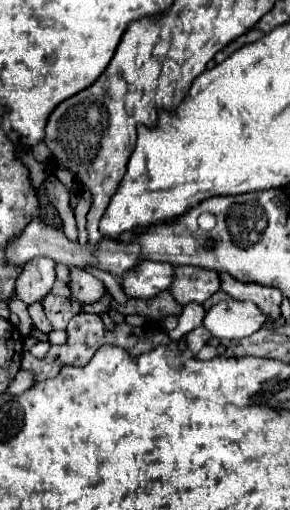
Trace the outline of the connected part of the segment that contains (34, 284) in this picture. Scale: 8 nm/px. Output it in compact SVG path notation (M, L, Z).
M32 259L22 271L22 277L16 281L16 295L22 303L32 305L36 301L42 301L46 293L50 293L52 285L56 281L54 273L54 261L50 259Z

